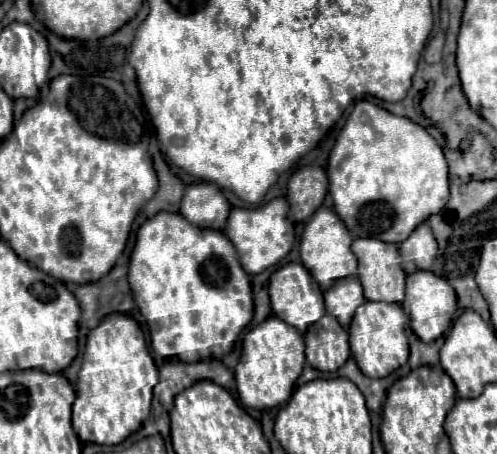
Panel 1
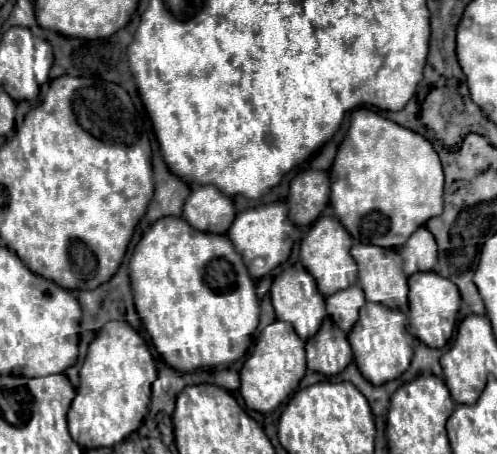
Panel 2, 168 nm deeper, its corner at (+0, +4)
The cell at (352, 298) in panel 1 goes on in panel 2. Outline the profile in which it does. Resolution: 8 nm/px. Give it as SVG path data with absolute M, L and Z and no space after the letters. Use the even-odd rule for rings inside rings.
M358 285L348 287L346 291L338 291L330 297L326 297L326 311L330 319L344 331L348 333L354 323L358 321L358 311L364 305L364 295Z

